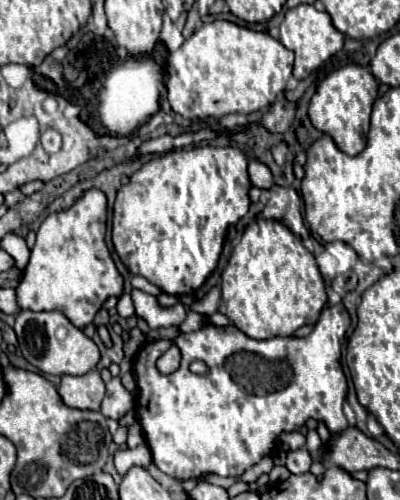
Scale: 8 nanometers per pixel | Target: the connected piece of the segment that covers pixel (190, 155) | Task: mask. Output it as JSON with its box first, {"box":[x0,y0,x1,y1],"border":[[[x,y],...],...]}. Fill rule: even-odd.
{"box":[112,146,252,295],"border":[[[197,146],[190,151],[178,149],[162,157],[148,161],[140,171],[136,171],[126,185],[120,187],[112,217],[112,243],[122,263],[132,271],[132,275],[142,275],[164,293],[186,295],[194,293],[208,275],[216,269],[224,237],[228,229],[248,213],[252,181],[248,175],[248,157],[237,146],[214,147]]]}

